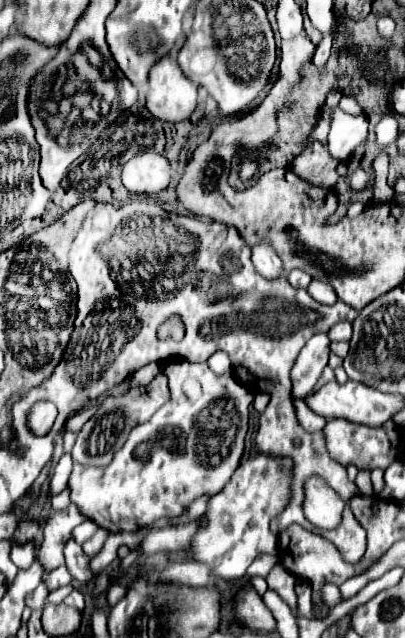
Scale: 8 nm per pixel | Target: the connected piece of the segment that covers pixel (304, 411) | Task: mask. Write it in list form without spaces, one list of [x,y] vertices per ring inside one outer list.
[[[303,398],[295,400],[295,408],[297,408],[299,424],[301,424],[307,432],[317,432],[317,430],[321,430],[321,428],[327,424],[327,420],[329,420],[329,418],[321,416],[321,414],[315,414],[315,412],[303,402]]]

